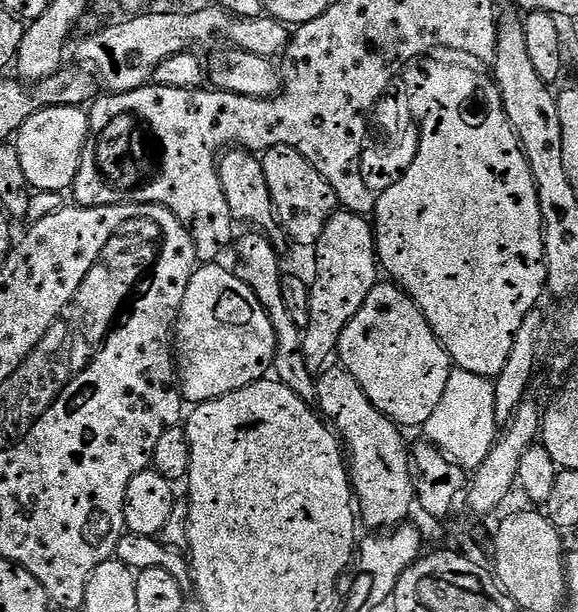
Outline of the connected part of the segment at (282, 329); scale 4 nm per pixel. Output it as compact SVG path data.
M261 231L249 232L244 234L243 237L241 234L236 241L236 249L238 245L238 266L236 266L236 272L241 281L256 295L256 299L260 299L268 319L272 319L272 327L276 331L276 355L274 356L273 376L286 384L292 391L296 391L296 395L300 395L300 399L313 402L316 397L316 377L315 374L308 371L308 363L304 363L304 355L302 354L303 330L298 329L296 323L288 315L288 309L285 307L283 288L281 287L284 268L278 262L278 253L274 250L275 242Z

